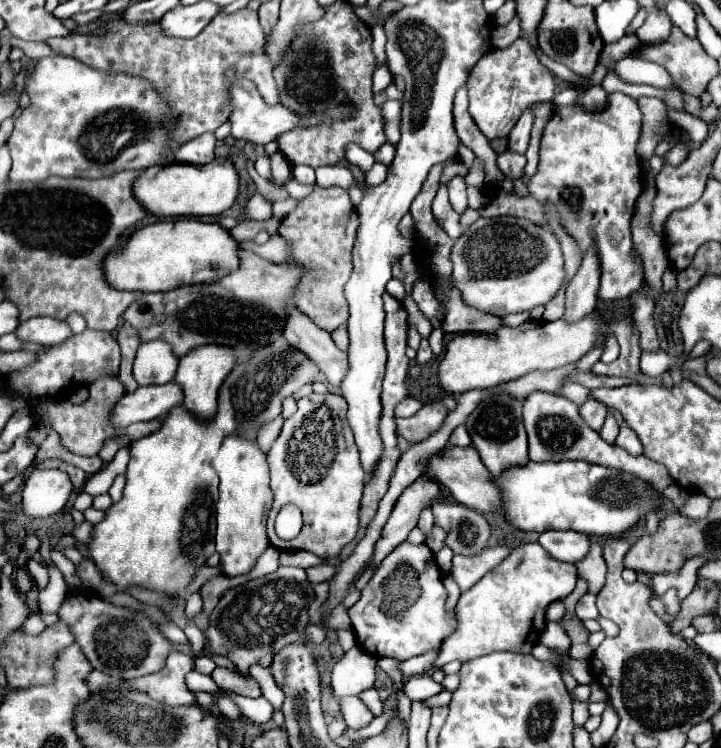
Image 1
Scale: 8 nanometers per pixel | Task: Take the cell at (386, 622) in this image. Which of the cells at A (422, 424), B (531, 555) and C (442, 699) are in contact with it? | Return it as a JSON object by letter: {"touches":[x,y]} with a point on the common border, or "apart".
{"A":"apart","B":{"touches":[452,631]},"C":"apart"}

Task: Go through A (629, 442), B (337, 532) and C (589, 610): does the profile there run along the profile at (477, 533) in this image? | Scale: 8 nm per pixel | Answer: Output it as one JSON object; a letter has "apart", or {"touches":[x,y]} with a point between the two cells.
{"A":"apart","B":"apart","C":"apart"}

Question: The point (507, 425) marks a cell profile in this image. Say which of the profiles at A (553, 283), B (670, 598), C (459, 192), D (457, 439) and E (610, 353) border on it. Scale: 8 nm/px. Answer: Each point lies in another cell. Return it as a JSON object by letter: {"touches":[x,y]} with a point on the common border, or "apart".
{"A":"apart","B":"apart","C":"apart","D":{"touches":[468,434]},"E":"apart"}

